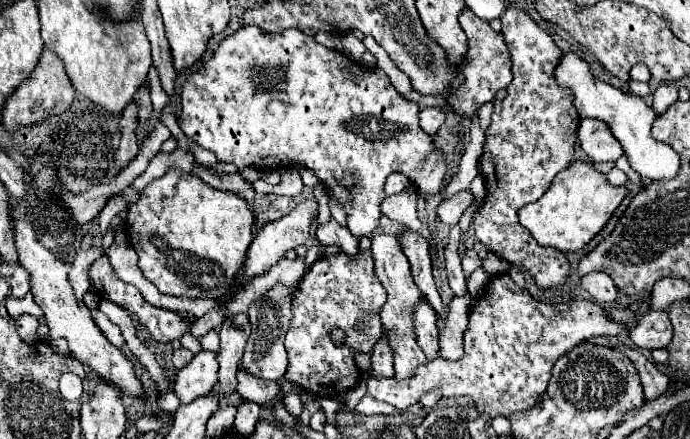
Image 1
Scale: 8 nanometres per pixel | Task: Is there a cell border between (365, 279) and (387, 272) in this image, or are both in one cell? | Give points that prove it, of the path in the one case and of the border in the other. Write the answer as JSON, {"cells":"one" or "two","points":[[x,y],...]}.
{"cells":"two","points":[[370,250],[374,259],[375,273],[387,292],[387,298],[384,300],[384,305],[380,308],[379,313],[384,336]]}

